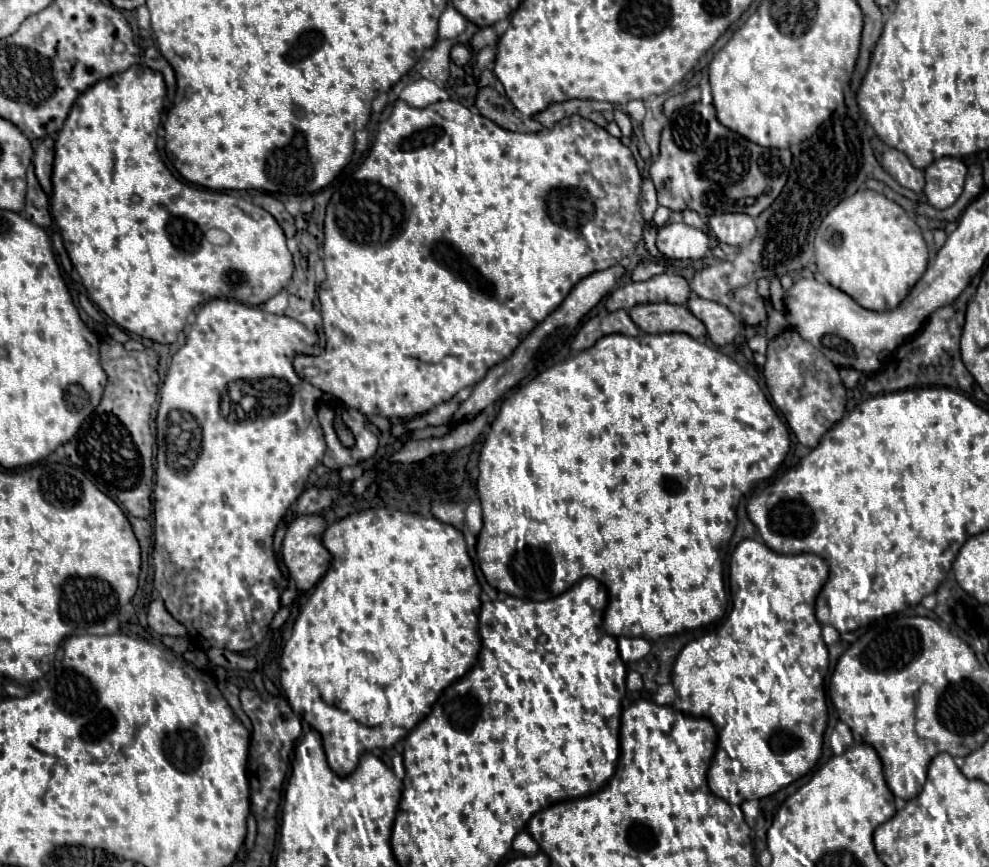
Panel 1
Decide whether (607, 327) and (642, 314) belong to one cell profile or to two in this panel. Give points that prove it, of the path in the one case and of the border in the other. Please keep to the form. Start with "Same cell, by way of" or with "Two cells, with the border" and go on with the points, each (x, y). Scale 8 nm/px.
Two cells, with the border (628, 312), (629, 317), (631, 317), (633, 323), (635, 323), (635, 325), (640, 329), (641, 333)

